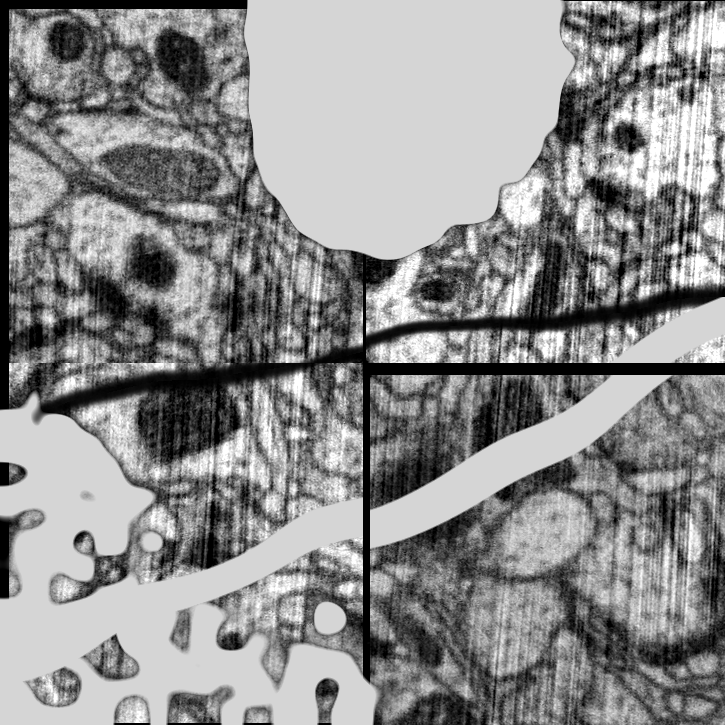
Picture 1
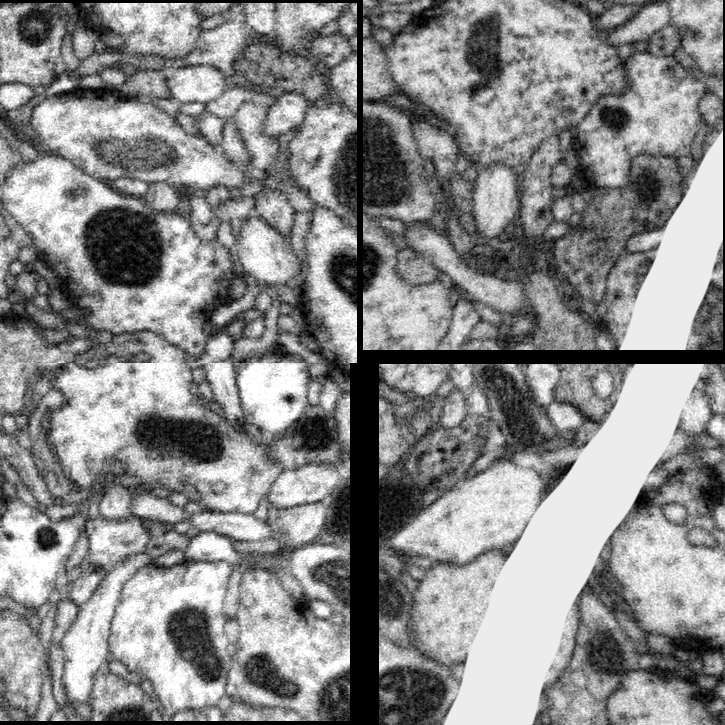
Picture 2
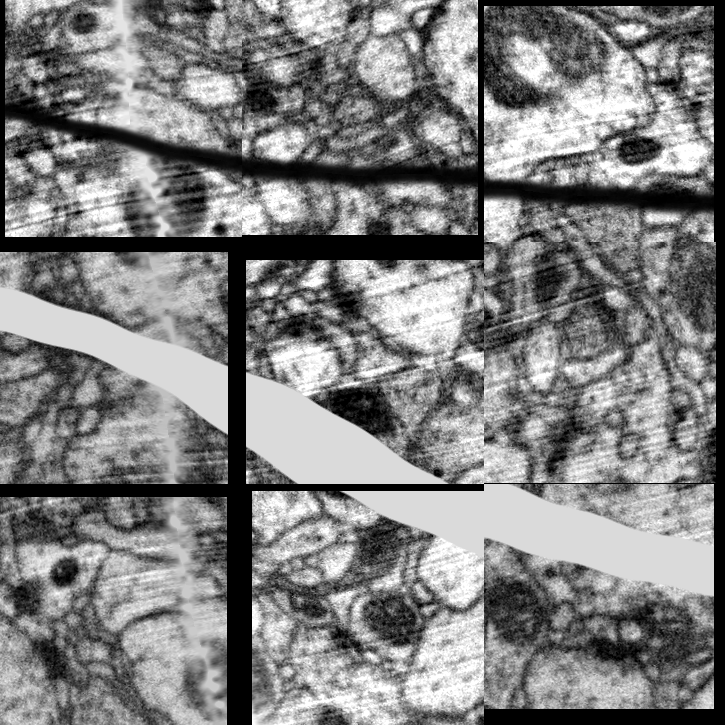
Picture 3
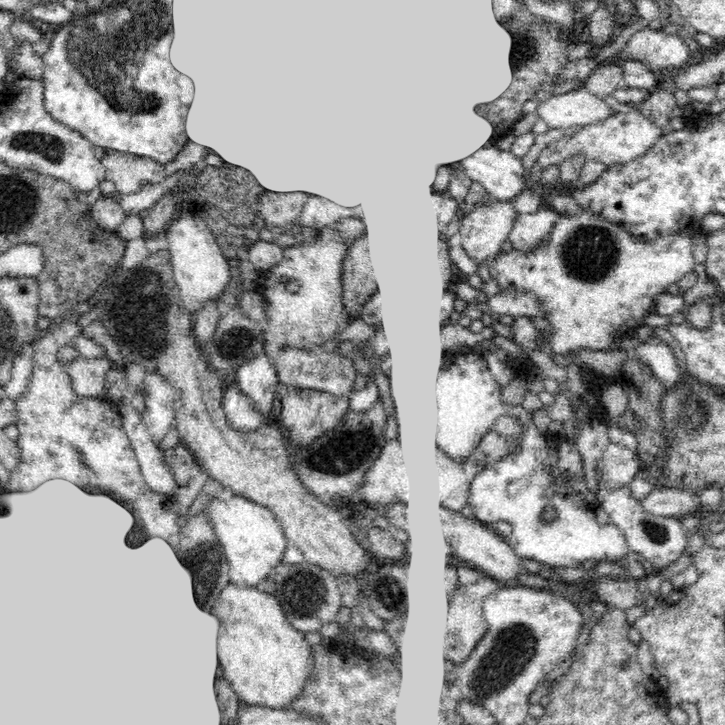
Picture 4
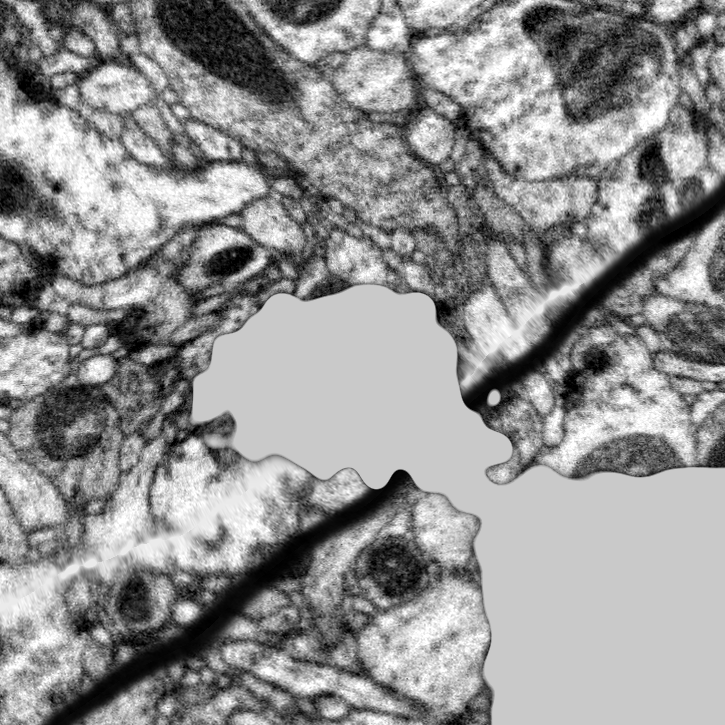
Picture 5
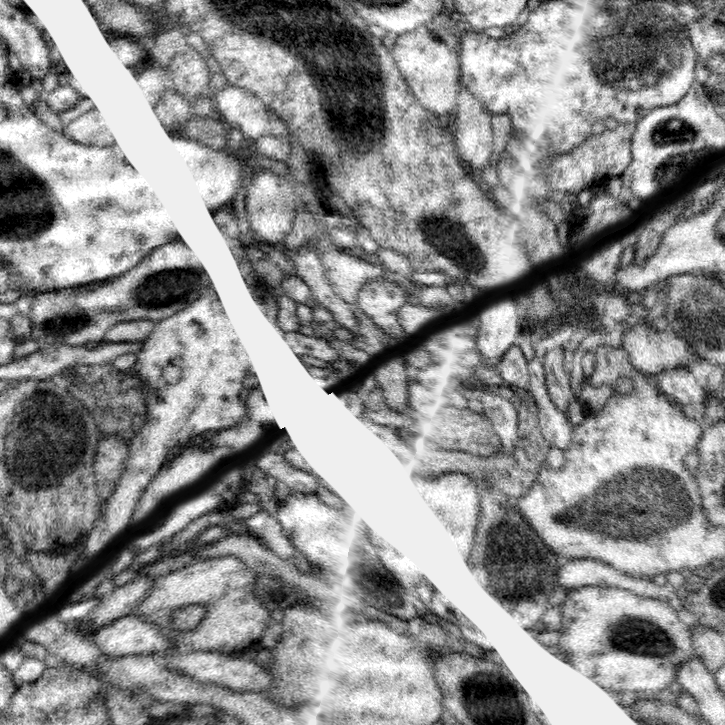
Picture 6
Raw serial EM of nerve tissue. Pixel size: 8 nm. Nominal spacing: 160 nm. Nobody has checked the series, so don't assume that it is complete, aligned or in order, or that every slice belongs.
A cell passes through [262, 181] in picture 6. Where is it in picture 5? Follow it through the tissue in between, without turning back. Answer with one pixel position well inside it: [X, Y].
[270, 224]

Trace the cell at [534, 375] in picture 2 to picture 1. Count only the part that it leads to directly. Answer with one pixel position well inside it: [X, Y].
[551, 342]

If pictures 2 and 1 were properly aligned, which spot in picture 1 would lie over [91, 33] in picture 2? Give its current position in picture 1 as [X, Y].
[126, 47]

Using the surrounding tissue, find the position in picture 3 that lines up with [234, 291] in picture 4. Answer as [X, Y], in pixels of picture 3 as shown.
[473, 274]

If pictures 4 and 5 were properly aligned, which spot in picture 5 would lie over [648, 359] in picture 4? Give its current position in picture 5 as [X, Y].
[105, 379]

